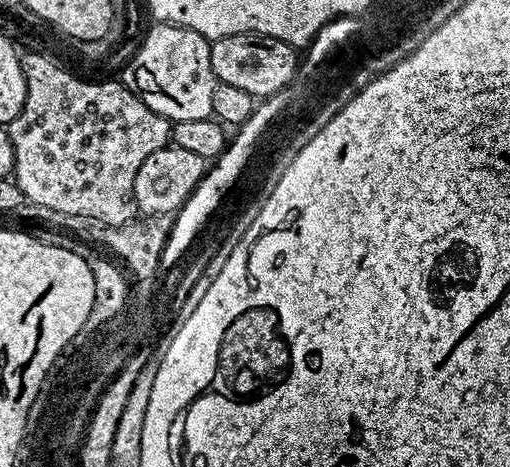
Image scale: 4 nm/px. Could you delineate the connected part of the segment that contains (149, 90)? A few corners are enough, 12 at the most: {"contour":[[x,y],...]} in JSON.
{"contour":[[157,22],[120,83],[171,122],[212,117],[210,41]]}

